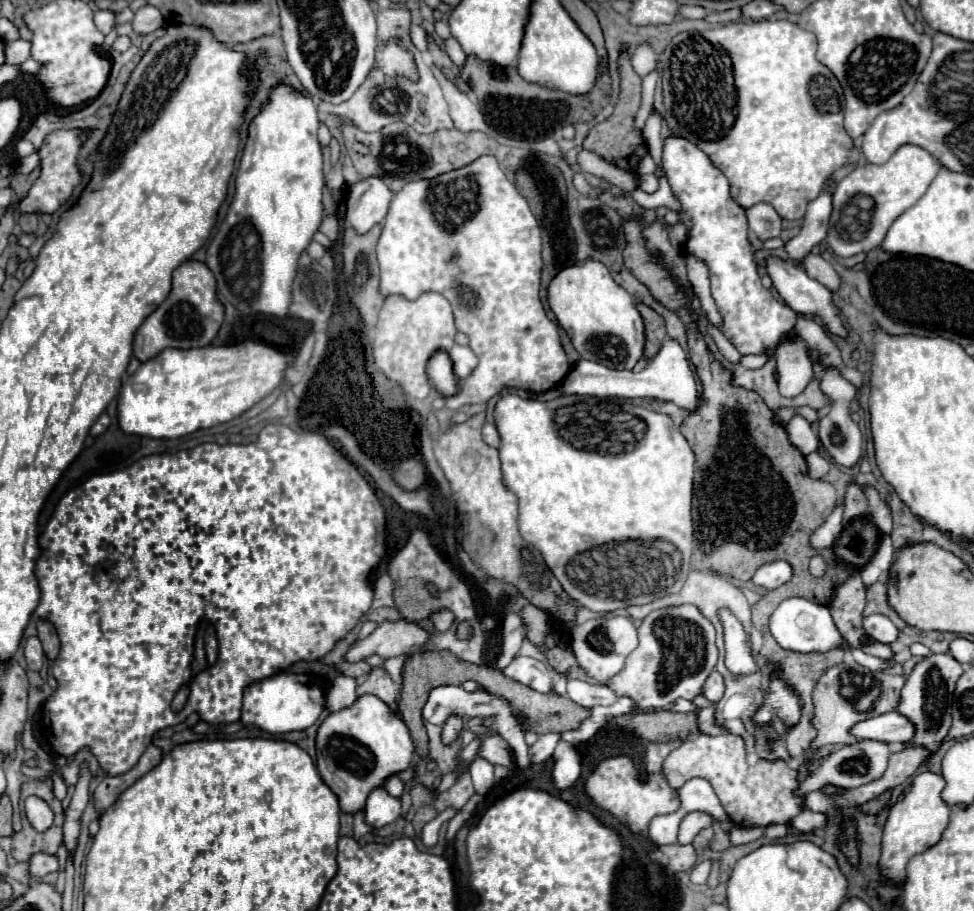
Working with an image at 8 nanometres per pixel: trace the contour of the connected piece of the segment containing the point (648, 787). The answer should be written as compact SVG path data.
M628 756L608 758L598 766L598 780L594 786L594 798L600 808L612 812L620 822L630 824L632 832L642 832L648 822L658 814L672 814L680 808L680 798L662 774L648 774L646 780L638 776L634 762Z

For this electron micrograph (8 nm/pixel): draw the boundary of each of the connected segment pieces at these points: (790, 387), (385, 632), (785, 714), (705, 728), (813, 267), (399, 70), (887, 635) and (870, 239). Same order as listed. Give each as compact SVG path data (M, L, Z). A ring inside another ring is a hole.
M792 336L780 342L776 350L776 374L782 396L794 398L806 390L812 380L812 362L802 338Z
M398 618L398 620L386 620L382 622L368 638L358 640L346 654L350 662L364 660L372 654L378 654L382 658L402 656L416 648L422 648L432 642L432 632L420 626L414 620Z
M774 664L774 670L760 690L764 698L752 714L752 722L758 728L772 728L774 720L780 722L782 728L794 728L800 722L800 696L782 676L782 668L778 664Z
M698 708L696 716L698 716L700 732L704 732L708 736L718 736L722 732L718 726L714 726L714 710L712 708Z
M808 254L806 260L804 260L804 270L810 278L818 280L820 284L824 284L828 290L836 292L840 288L840 276L836 274L836 270L832 268L832 264L828 260L824 260L822 256L814 256L814 254Z
M388 42L384 52L378 58L378 66L388 74L388 76L408 76L412 80L416 80L416 70L414 70L414 60L412 54L402 50L396 42Z
M872 614L864 618L864 630L878 642L882 644L892 644L896 642L896 636L900 634L898 628L882 614Z
M912 144L900 146L896 154L882 166L876 166L876 164L856 166L846 178L842 178L836 184L836 190L832 196L834 210L830 216L826 244L834 250L836 256L842 256L842 258L878 248L888 228L896 220L896 216L912 208L912 204L916 204L916 200L924 196L924 192L928 190L928 184L936 178L940 168L942 166L930 152Z

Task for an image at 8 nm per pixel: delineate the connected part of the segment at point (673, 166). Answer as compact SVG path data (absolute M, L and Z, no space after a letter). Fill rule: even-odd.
M668 136L664 140L662 162L672 192L682 202L680 222L690 230L686 248L710 268L712 298L724 318L722 334L740 354L762 354L774 348L794 328L796 312L780 304L762 286L752 256L746 210L732 200L726 176L708 160L706 152L700 152L696 144L682 136Z

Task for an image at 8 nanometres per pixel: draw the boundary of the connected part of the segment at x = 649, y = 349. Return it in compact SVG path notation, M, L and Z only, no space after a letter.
M638 304L636 306L638 312L642 314L644 320L644 328L646 328L646 346L644 346L644 360L650 360L656 356L656 352L662 348L664 340L666 340L666 326L664 326L664 318L654 312L652 308L648 308L646 304Z

